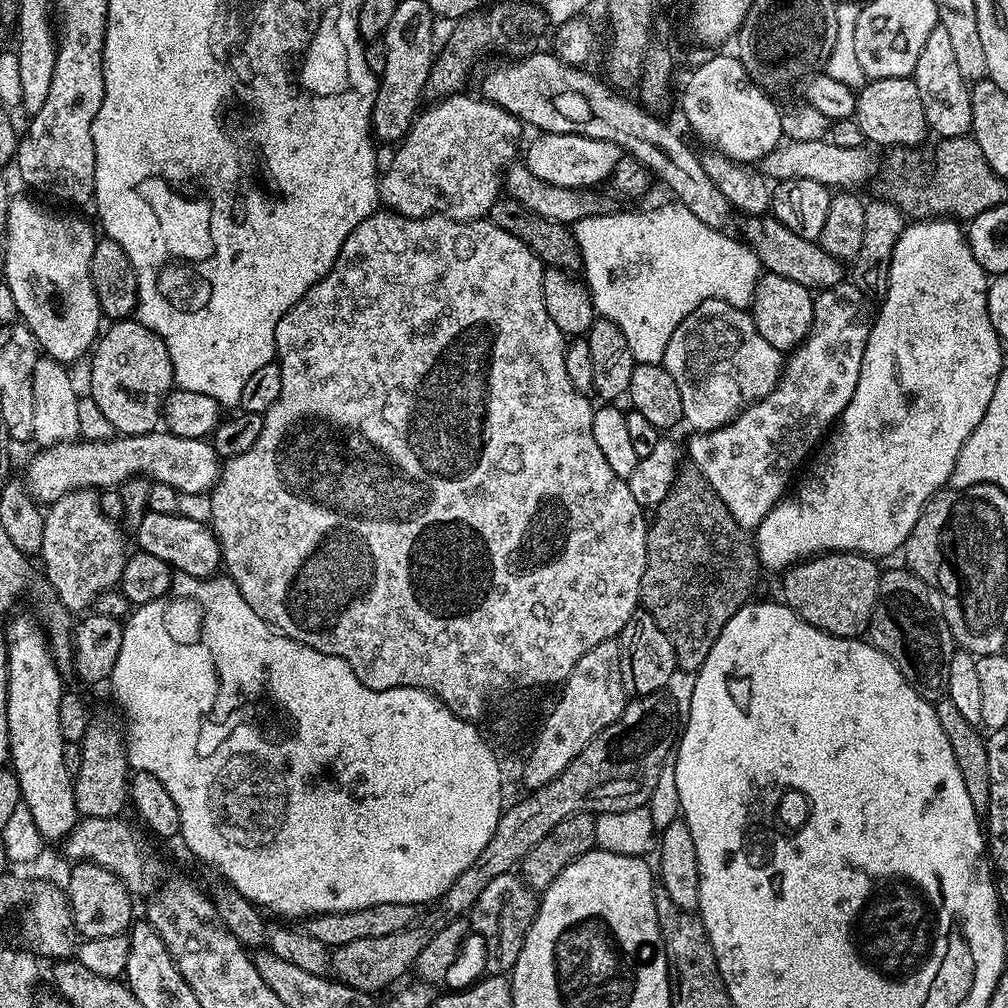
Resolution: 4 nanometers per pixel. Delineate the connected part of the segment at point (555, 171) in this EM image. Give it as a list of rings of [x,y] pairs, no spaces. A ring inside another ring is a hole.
[[[543,133],[536,137],[537,140],[528,148],[526,165],[534,178],[555,187],[591,189],[600,186],[598,184],[603,180],[605,183],[611,177],[622,155],[621,149],[614,142],[596,141],[574,134]]]

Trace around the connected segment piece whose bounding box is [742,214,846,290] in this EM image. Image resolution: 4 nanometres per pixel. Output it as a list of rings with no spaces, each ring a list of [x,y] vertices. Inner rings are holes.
[[[749,216],[744,222],[743,243],[759,258],[760,267],[765,273],[782,274],[782,278],[790,278],[790,282],[798,282],[810,290],[833,288],[845,279],[846,268],[841,261],[826,254],[826,250],[822,250],[817,241],[802,238],[794,234],[794,230],[782,226],[782,222],[778,222],[775,216]]]

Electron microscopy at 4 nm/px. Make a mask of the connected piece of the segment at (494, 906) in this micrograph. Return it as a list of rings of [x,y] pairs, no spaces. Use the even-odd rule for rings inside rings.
[[[515,871],[498,874],[498,878],[494,878],[494,882],[486,886],[486,890],[482,890],[474,912],[475,915],[484,916],[480,920],[480,928],[489,936],[488,957],[484,960],[488,967],[487,975],[503,976],[511,973],[513,964],[518,962],[518,954],[522,950],[522,942],[532,925],[532,919],[536,917],[537,903],[537,893]]]

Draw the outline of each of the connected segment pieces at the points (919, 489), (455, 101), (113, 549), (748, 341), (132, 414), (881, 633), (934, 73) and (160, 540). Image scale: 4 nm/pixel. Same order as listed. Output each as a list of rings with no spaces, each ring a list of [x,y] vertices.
[[[955,219],[917,220],[905,227],[904,233],[898,238],[892,251],[888,289],[879,301],[880,312],[878,308],[872,321],[870,338],[866,342],[866,354],[862,358],[862,370],[858,374],[858,386],[838,421],[840,432],[833,431],[823,441],[822,447],[815,453],[816,461],[814,456],[811,463],[807,465],[808,473],[804,477],[803,475],[799,477],[800,485],[798,480],[795,487],[772,507],[770,514],[766,514],[766,518],[762,518],[760,525],[754,529],[756,557],[765,569],[773,568],[777,574],[780,574],[791,568],[793,564],[798,564],[802,560],[811,560],[813,556],[819,556],[825,552],[859,552],[862,556],[881,558],[880,556],[888,556],[891,552],[899,553],[903,549],[910,530],[914,530],[914,522],[918,522],[920,512],[924,509],[924,503],[947,485],[950,474],[954,470],[954,462],[958,462],[958,454],[966,438],[970,438],[978,422],[982,422],[982,414],[986,414],[986,406],[990,406],[990,398],[994,398],[994,386],[998,386],[1000,373],[1006,368],[1004,352],[1000,349],[1001,338],[995,332],[990,322],[990,315],[987,314],[989,281],[989,273],[984,272],[982,266],[978,266],[970,250],[965,229]]]
[[[457,94],[448,96],[443,100],[429,103],[427,107],[417,115],[416,119],[413,120],[407,136],[399,141],[397,148],[400,149],[397,150],[396,157],[392,160],[392,165],[390,165],[385,172],[383,169],[382,175],[378,180],[378,196],[385,209],[399,212],[402,216],[434,216],[439,214],[441,216],[448,216],[451,220],[478,220],[487,217],[492,203],[501,199],[506,169],[517,159],[516,147],[520,144],[520,129],[522,129],[522,124],[515,116],[508,113],[507,110],[500,108],[496,104],[492,104],[488,99],[477,98],[478,100],[475,100],[474,97],[466,95],[467,94]]]
[[[93,489],[69,491],[47,507],[39,555],[55,597],[70,612],[87,611],[101,593],[119,585],[128,557],[123,534],[119,523],[102,513],[99,493]]]
[[[721,300],[702,302],[680,323],[662,363],[670,378],[678,382],[683,423],[697,433],[718,430],[741,410],[770,395],[785,366],[781,352],[758,334],[751,315]]]
[[[135,318],[118,320],[107,326],[109,328],[103,329],[90,356],[90,394],[119,435],[137,436],[155,432],[162,420],[164,399],[174,387],[172,363],[166,342],[162,342],[157,332]]]
[[[907,567],[892,568],[883,573],[878,586],[878,598],[868,623],[867,639],[879,652],[886,654],[914,690],[929,702],[935,702],[948,691],[950,658],[954,641],[950,626],[940,613],[934,593],[922,578],[909,572]]]
[[[937,23],[936,28],[930,30],[930,38],[926,38],[926,46],[922,46],[922,54],[918,54],[916,69],[913,70],[910,79],[918,86],[918,98],[922,98],[922,110],[926,114],[926,122],[933,133],[937,132],[937,137],[947,138],[949,136],[963,136],[971,129],[972,107],[970,106],[970,84],[969,81],[962,78],[962,70],[958,70],[958,58],[954,58],[954,41],[950,39],[950,33],[946,31],[946,26]]]
[[[147,511],[140,525],[134,529],[134,536],[135,547],[139,551],[162,558],[162,562],[166,562],[177,573],[207,578],[217,575],[221,567],[220,544],[216,540],[216,533],[203,520]]]

